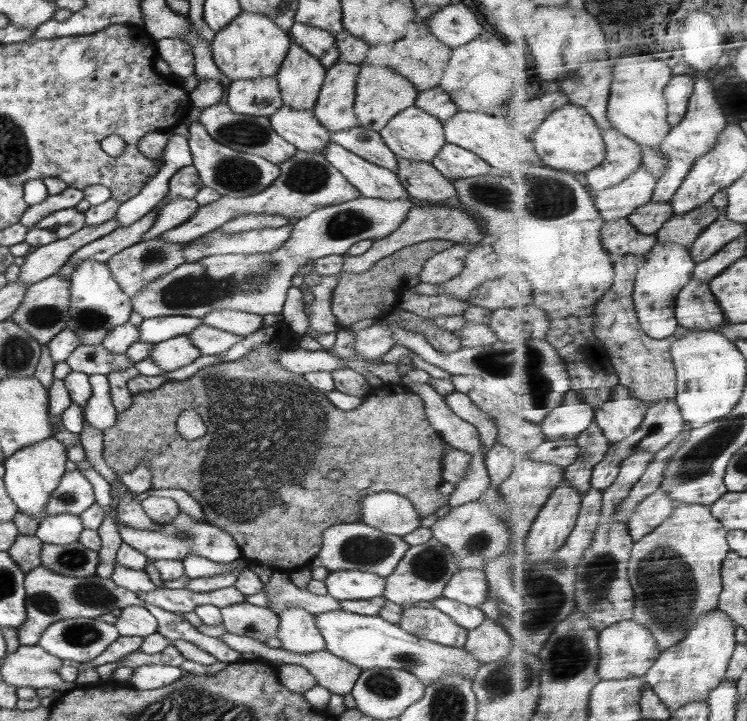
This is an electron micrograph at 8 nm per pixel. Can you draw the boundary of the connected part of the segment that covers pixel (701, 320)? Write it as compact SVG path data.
M694 278L684 288L676 306L682 326L694 330L718 331L730 323L710 286L707 281Z

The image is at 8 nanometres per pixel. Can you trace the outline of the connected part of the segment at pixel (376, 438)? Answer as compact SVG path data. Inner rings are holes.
M283 321L278 323L278 325L281 326L281 330L279 330L279 334L277 334L274 340L268 343L265 342L264 346L260 346L260 348L256 347L252 349L246 356L236 362L226 361L214 366L208 366L200 369L194 376L186 380L165 381L157 389L141 390L134 393L132 404L117 414L114 425L103 430L103 457L106 464L117 476L120 476L125 472L131 471L140 461L146 461L151 468L152 489L178 488L188 492L200 504L204 515L203 521L221 528L224 532L228 532L240 547L243 557L255 560L258 563L264 563L267 567L275 570L283 571L291 571L307 566L310 560L321 549L323 532L328 527L335 524L360 521L362 516L361 496L368 496L379 492L393 492L405 496L404 498L410 500L410 503L414 506L414 510L422 518L435 514L438 509L449 504L450 494L442 493L440 486L445 484L445 480L443 479L443 458L445 457L447 448L452 446L449 446L439 435L439 432L436 432L434 427L428 422L423 400L404 384L383 383L380 389L375 389L370 395L366 396L364 402L360 403L356 408L348 410L348 412L334 408L334 405L328 400L327 393L314 388L300 374L290 373L286 370L276 370L278 378L272 378L268 382L256 380L256 384L254 384L254 366L276 366L278 363L274 361L275 352L286 347L293 347L292 337L294 333L292 330L289 330L283 324ZM188 409L195 410L203 418L204 424L207 424L207 433L199 439L186 440L177 431L178 417Z

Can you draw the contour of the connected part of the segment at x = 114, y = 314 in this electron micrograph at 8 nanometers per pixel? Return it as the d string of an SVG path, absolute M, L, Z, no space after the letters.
M96 260L78 262L69 282L70 309L68 309L69 319L65 328L80 337L80 345L101 345L106 333L129 321L133 313L131 299L115 282L106 263Z

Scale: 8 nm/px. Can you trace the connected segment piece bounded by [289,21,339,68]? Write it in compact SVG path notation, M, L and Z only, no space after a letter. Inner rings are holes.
M294 21L289 36L306 52L315 56L326 68L339 62L335 38L331 32Z

